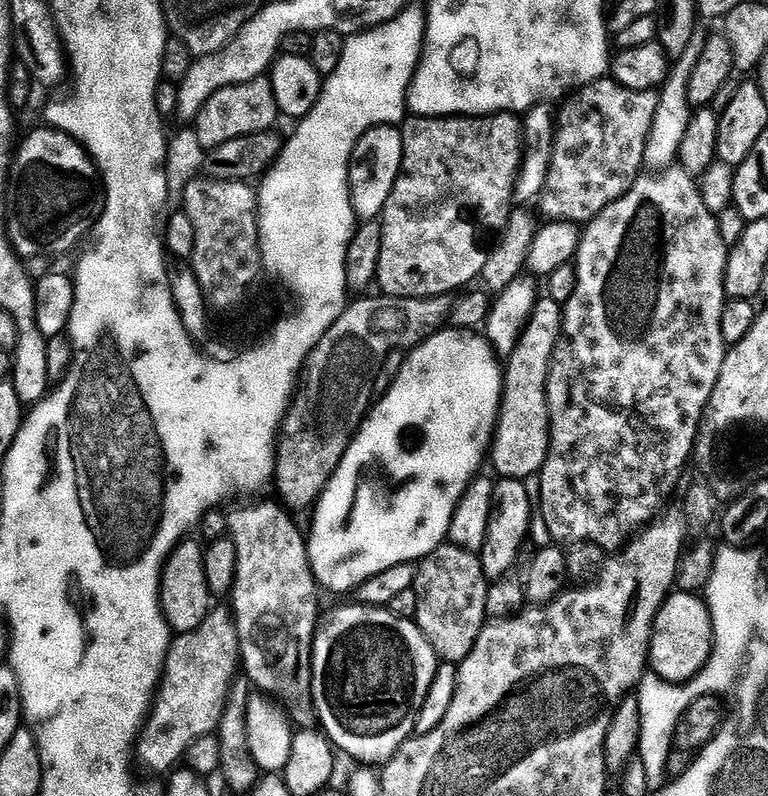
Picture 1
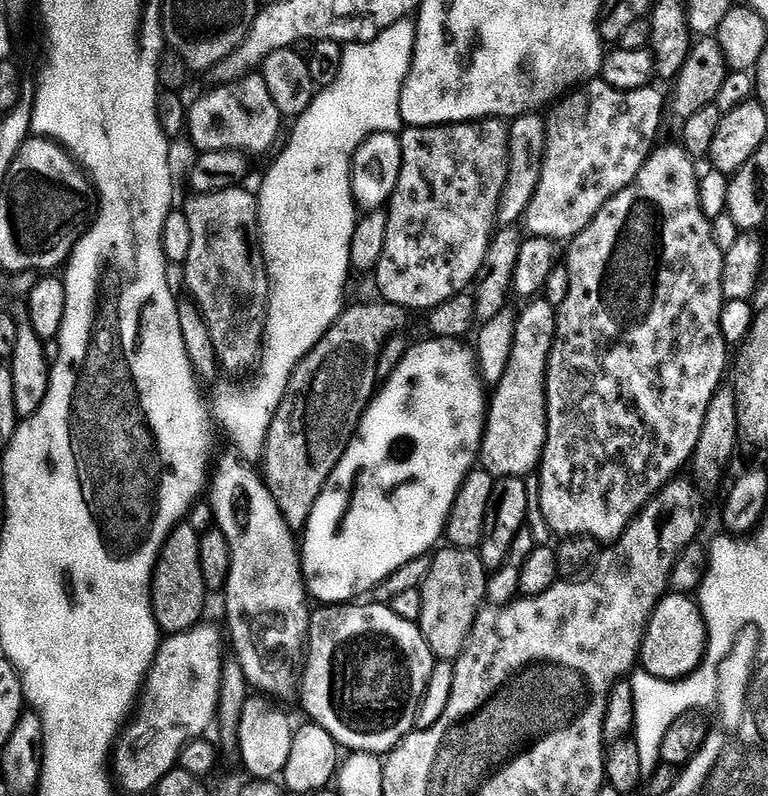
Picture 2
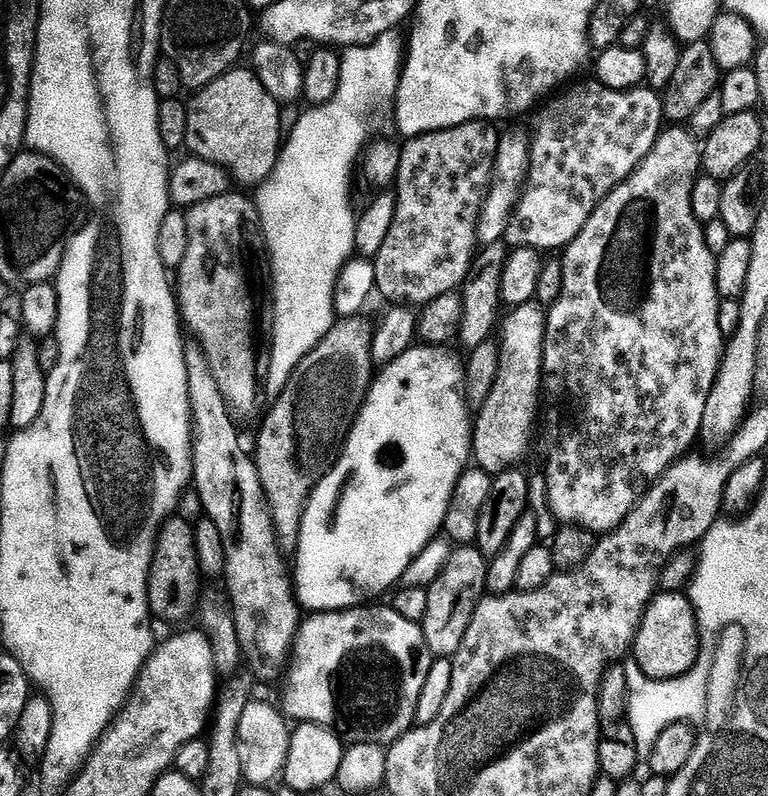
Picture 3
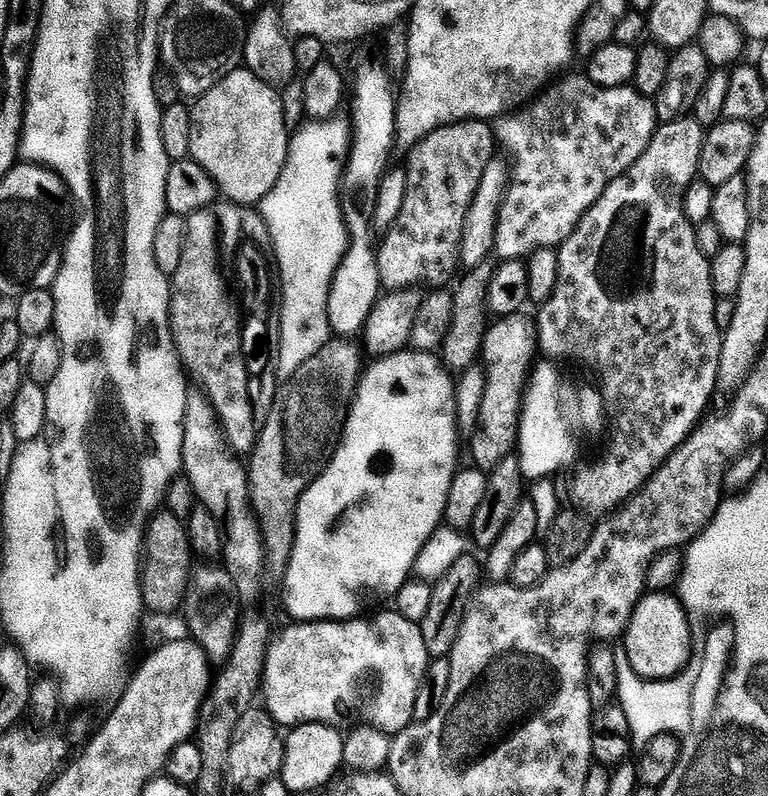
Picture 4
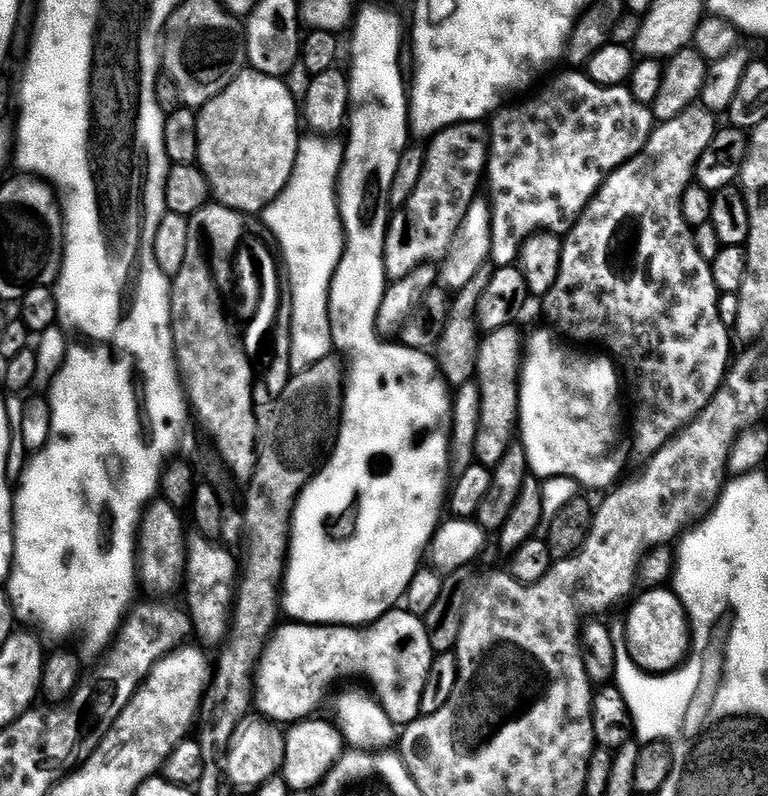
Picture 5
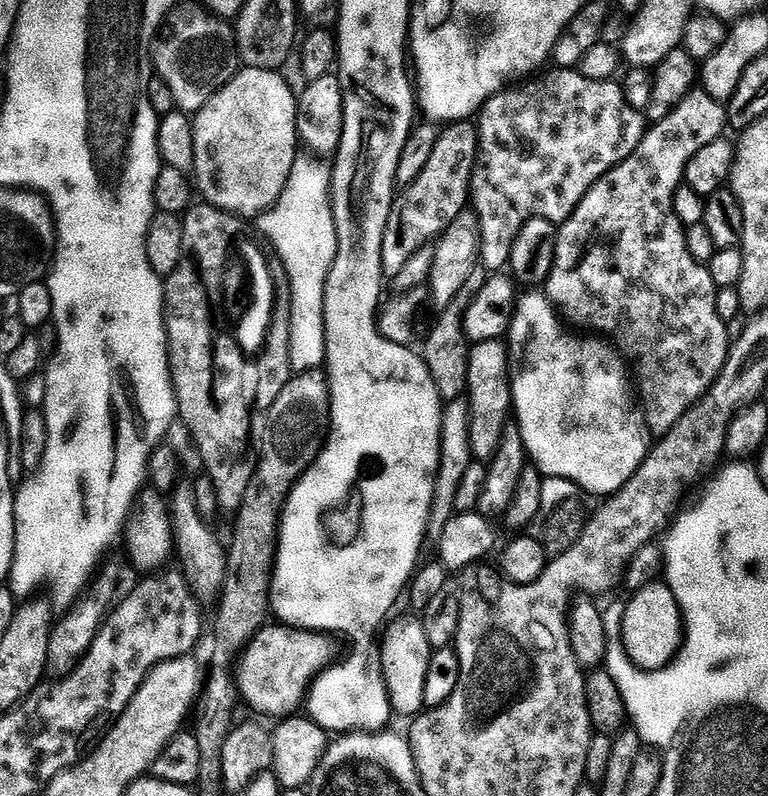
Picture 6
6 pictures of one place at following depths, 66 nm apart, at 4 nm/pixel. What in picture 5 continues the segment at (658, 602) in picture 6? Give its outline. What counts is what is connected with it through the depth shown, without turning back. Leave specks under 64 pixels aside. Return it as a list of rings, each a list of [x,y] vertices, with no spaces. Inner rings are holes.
[[[667,587],[644,590],[626,617],[627,650],[642,672],[667,674],[685,663],[690,652],[690,623],[680,597]]]

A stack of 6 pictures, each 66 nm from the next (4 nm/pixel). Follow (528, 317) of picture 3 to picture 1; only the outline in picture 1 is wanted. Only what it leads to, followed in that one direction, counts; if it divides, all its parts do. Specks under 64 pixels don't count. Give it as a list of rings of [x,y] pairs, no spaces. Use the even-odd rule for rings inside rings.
[[[547,298],[538,299],[512,355],[507,357],[502,372],[504,395],[490,449],[490,464],[496,467],[497,477],[525,481],[537,475],[546,462],[552,437],[548,417],[548,371],[557,355],[556,343],[561,343],[563,326],[562,305]]]

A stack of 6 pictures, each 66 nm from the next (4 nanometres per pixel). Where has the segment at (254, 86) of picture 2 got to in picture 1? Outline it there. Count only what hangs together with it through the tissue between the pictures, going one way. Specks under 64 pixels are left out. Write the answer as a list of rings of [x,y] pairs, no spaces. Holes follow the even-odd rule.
[[[262,75],[257,80],[250,80],[245,84],[232,84],[228,88],[218,89],[195,116],[194,129],[201,146],[211,150],[234,138],[267,132],[273,127],[275,120],[278,120],[278,109],[272,81],[267,75]]]

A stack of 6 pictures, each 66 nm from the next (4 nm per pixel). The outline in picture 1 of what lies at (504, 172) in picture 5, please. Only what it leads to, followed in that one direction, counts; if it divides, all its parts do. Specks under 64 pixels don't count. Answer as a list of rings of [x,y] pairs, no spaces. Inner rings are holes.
[[[612,78],[595,80],[593,84],[579,89],[575,96],[576,101],[559,113],[552,168],[538,205],[548,215],[549,221],[567,220],[570,224],[584,226],[602,214],[606,206],[622,199],[632,189],[632,185],[641,179],[646,142],[654,126],[654,114],[660,105],[660,98],[655,91],[626,89]]]

